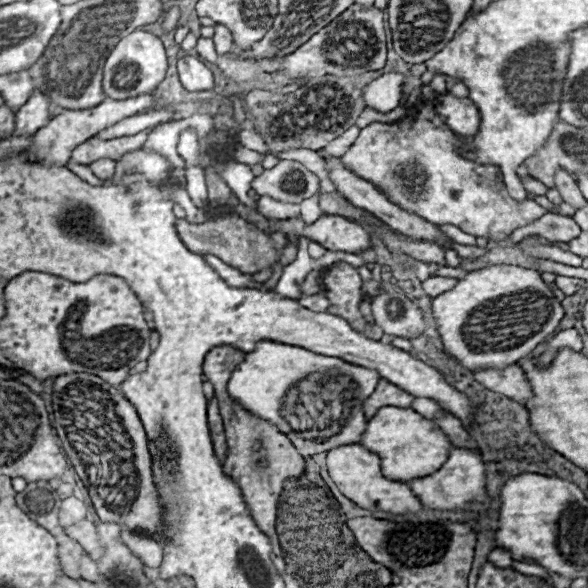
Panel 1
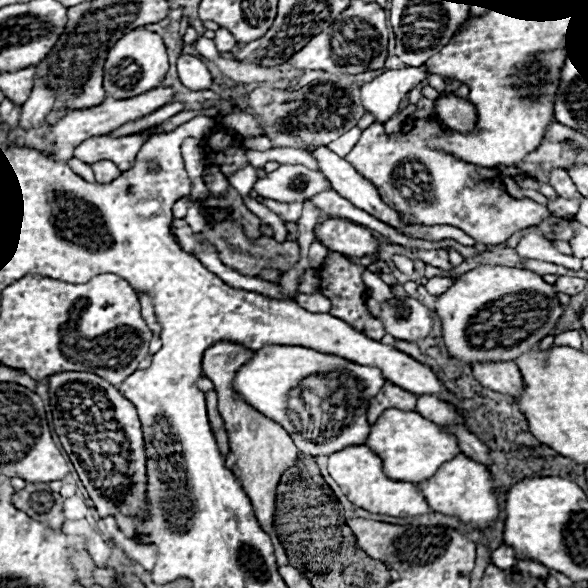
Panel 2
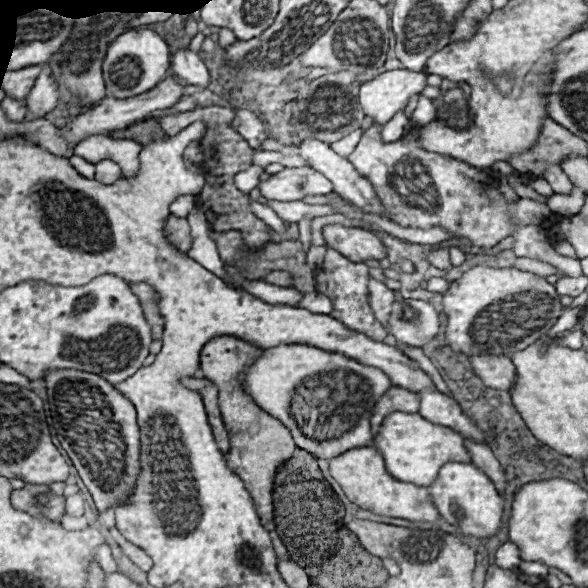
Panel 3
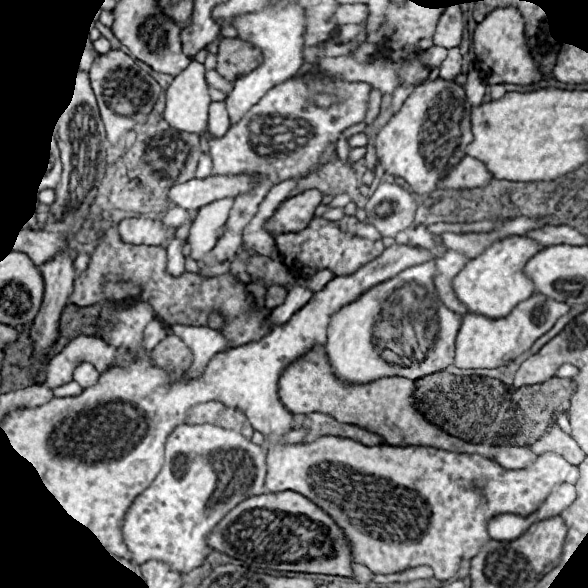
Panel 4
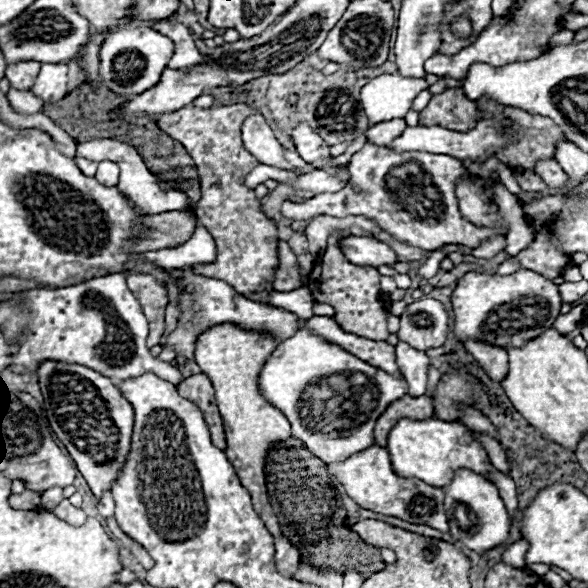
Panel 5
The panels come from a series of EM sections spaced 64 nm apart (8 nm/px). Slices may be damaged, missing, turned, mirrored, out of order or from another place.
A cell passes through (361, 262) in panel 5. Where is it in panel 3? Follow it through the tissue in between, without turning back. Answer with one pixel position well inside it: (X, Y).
(357, 244)

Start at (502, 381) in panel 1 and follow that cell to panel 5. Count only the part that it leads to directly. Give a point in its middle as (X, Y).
(495, 361)

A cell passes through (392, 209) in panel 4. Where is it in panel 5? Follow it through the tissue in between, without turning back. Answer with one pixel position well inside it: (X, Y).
(425, 324)

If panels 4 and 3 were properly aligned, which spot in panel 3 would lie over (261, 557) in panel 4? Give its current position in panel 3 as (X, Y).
(61, 421)

